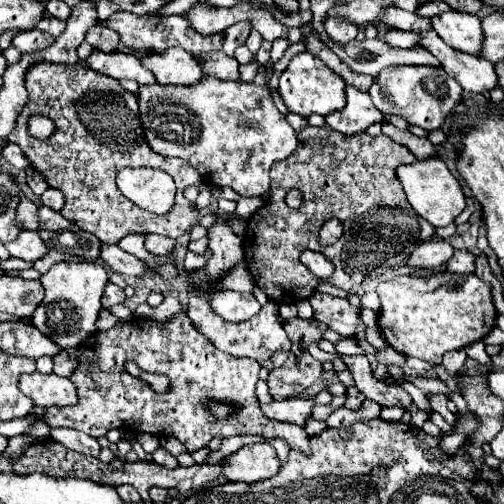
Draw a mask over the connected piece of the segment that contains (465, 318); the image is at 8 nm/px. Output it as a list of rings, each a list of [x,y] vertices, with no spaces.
[[[435,273],[429,279],[395,277],[377,287],[381,297],[379,325],[387,343],[411,357],[419,357],[431,365],[439,365],[447,351],[463,349],[481,341],[495,327],[495,305],[491,285],[477,275]]]

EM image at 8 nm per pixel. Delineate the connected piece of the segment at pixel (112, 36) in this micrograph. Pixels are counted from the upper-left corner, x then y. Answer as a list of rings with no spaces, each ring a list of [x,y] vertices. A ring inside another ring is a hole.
[[[95,23],[87,35],[85,35],[85,41],[89,45],[93,45],[97,51],[103,51],[103,53],[111,53],[117,49],[119,45],[119,33],[117,31],[111,31],[111,27],[103,27],[101,23]]]

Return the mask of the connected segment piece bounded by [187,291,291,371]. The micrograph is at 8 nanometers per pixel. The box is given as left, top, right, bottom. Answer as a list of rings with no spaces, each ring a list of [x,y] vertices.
[[[189,291],[187,315],[195,323],[195,327],[215,343],[215,347],[219,347],[221,351],[229,355],[257,359],[259,365],[269,371],[273,371],[275,367],[281,367],[287,361],[287,355],[291,351],[291,341],[287,339],[287,333],[283,331],[283,323],[277,319],[275,301],[269,301],[269,305],[265,305],[253,319],[241,321],[241,323],[227,323],[227,319],[219,319],[219,315],[211,311],[211,305],[207,303],[207,299],[201,299],[199,293]]]

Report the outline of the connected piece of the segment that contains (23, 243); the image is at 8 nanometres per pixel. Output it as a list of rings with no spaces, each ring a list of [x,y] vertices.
[[[27,229],[19,231],[15,241],[7,243],[5,247],[11,253],[11,257],[19,257],[19,259],[25,259],[31,263],[35,263],[37,259],[41,259],[47,253],[47,247],[43,245],[41,237],[35,231],[27,231]]]

